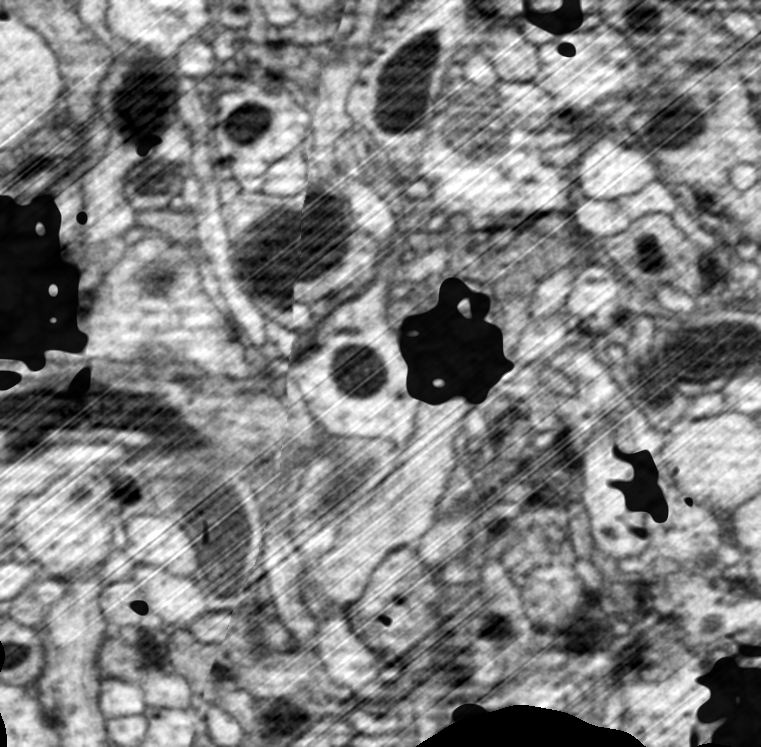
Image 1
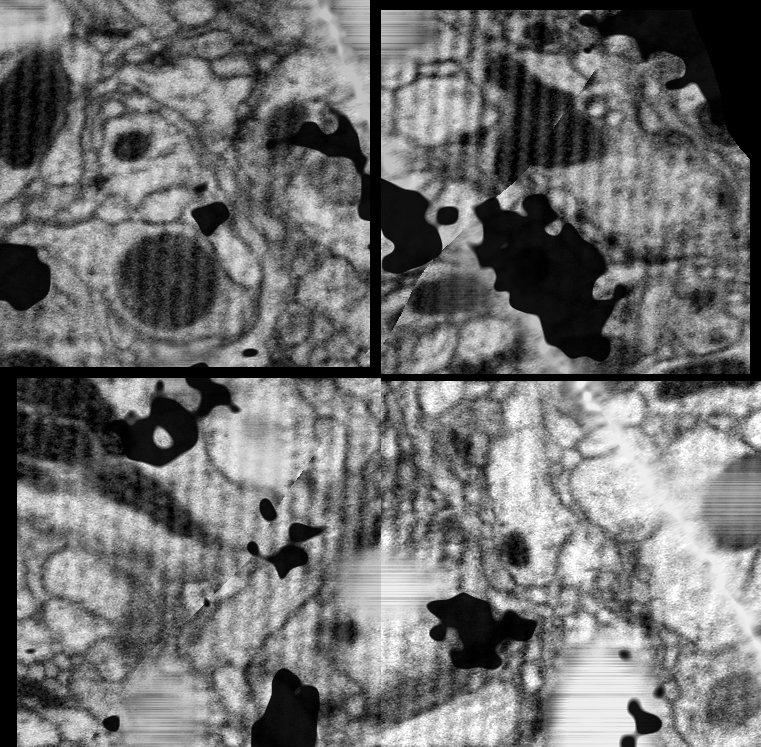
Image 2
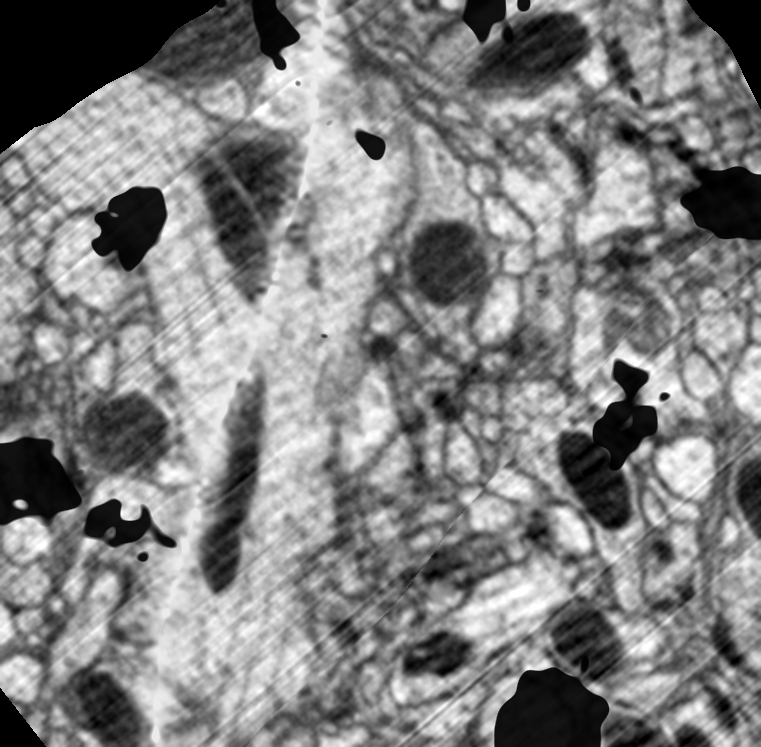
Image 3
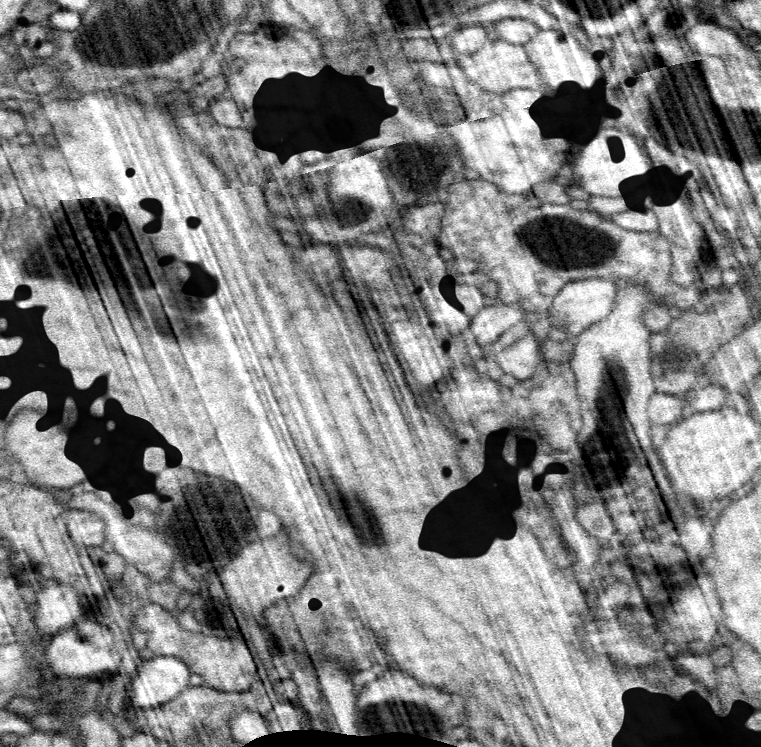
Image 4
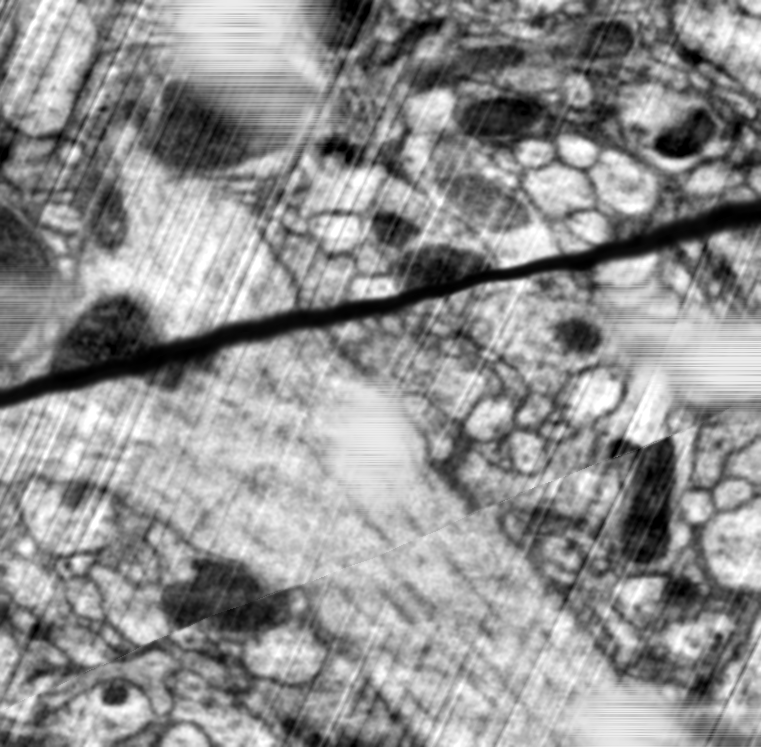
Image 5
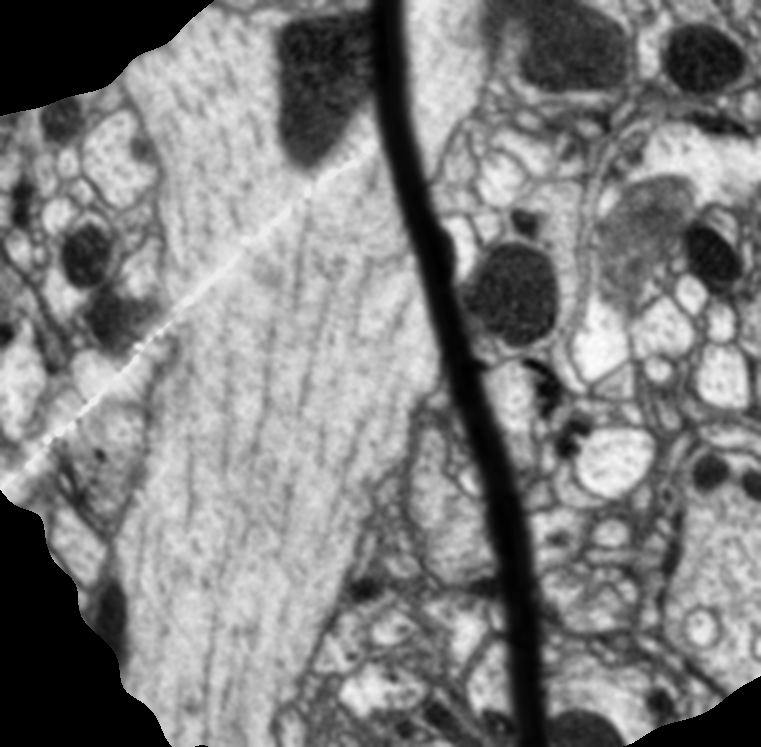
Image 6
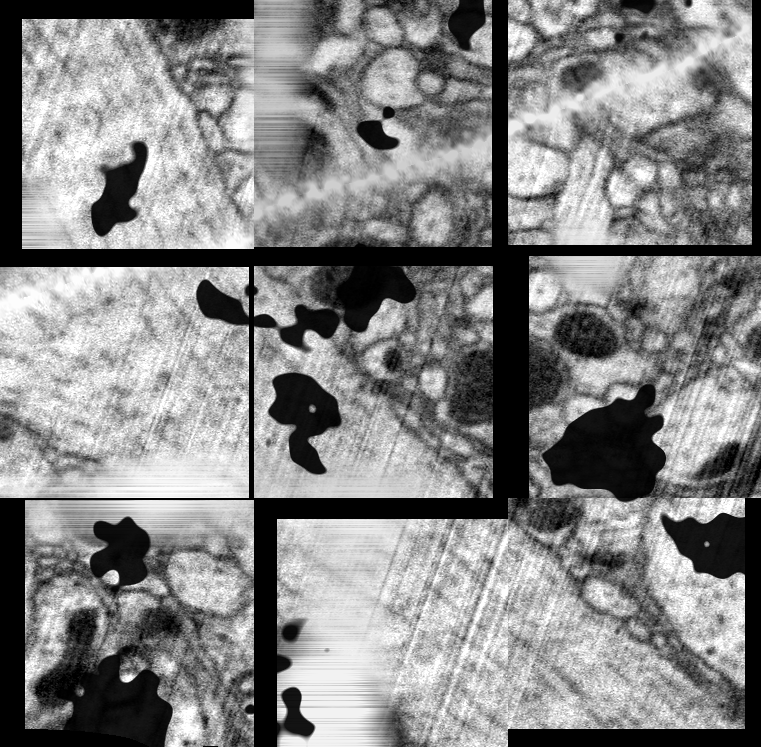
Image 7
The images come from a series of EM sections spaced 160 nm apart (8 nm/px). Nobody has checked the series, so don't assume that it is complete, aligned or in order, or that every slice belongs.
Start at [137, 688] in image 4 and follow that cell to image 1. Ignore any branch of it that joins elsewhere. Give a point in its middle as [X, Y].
[227, 732]

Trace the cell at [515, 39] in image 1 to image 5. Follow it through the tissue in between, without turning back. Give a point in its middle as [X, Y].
[559, 189]

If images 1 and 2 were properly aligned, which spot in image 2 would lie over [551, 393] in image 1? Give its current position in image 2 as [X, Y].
[457, 429]

